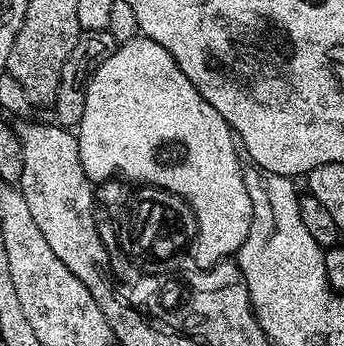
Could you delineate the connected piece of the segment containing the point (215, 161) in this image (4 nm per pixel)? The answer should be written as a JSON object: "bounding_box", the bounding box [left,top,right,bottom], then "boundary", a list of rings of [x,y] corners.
{"bounding_box":[76,37,254,269],"boundary":[[[145,37],[134,38],[119,45],[112,53],[112,57],[108,57],[108,61],[104,61],[104,65],[100,65],[100,69],[96,69],[96,73],[91,77],[86,90],[84,117],[78,122],[76,138],[80,161],[84,165],[86,176],[91,181],[114,179],[117,175],[122,179],[130,179],[129,181],[134,183],[142,183],[145,179],[150,179],[150,183],[166,183],[166,187],[174,187],[174,191],[182,191],[182,195],[190,195],[194,207],[198,207],[198,219],[202,219],[202,239],[196,239],[192,248],[192,259],[194,255],[194,263],[198,269],[209,269],[220,262],[237,256],[248,237],[249,226],[252,225],[252,217],[254,216],[252,197],[248,197],[248,189],[242,180],[244,163],[238,160],[238,155],[240,156],[239,144],[236,142],[234,132],[224,121],[224,117],[220,117],[220,113],[216,113],[216,109],[212,109],[212,105],[208,105],[208,101],[204,101],[204,97],[200,97],[200,93],[194,88],[192,81],[188,81],[188,77],[184,77],[180,65],[176,65],[176,61],[170,56],[168,49],[164,49],[164,45],[156,45],[156,41]]]}

